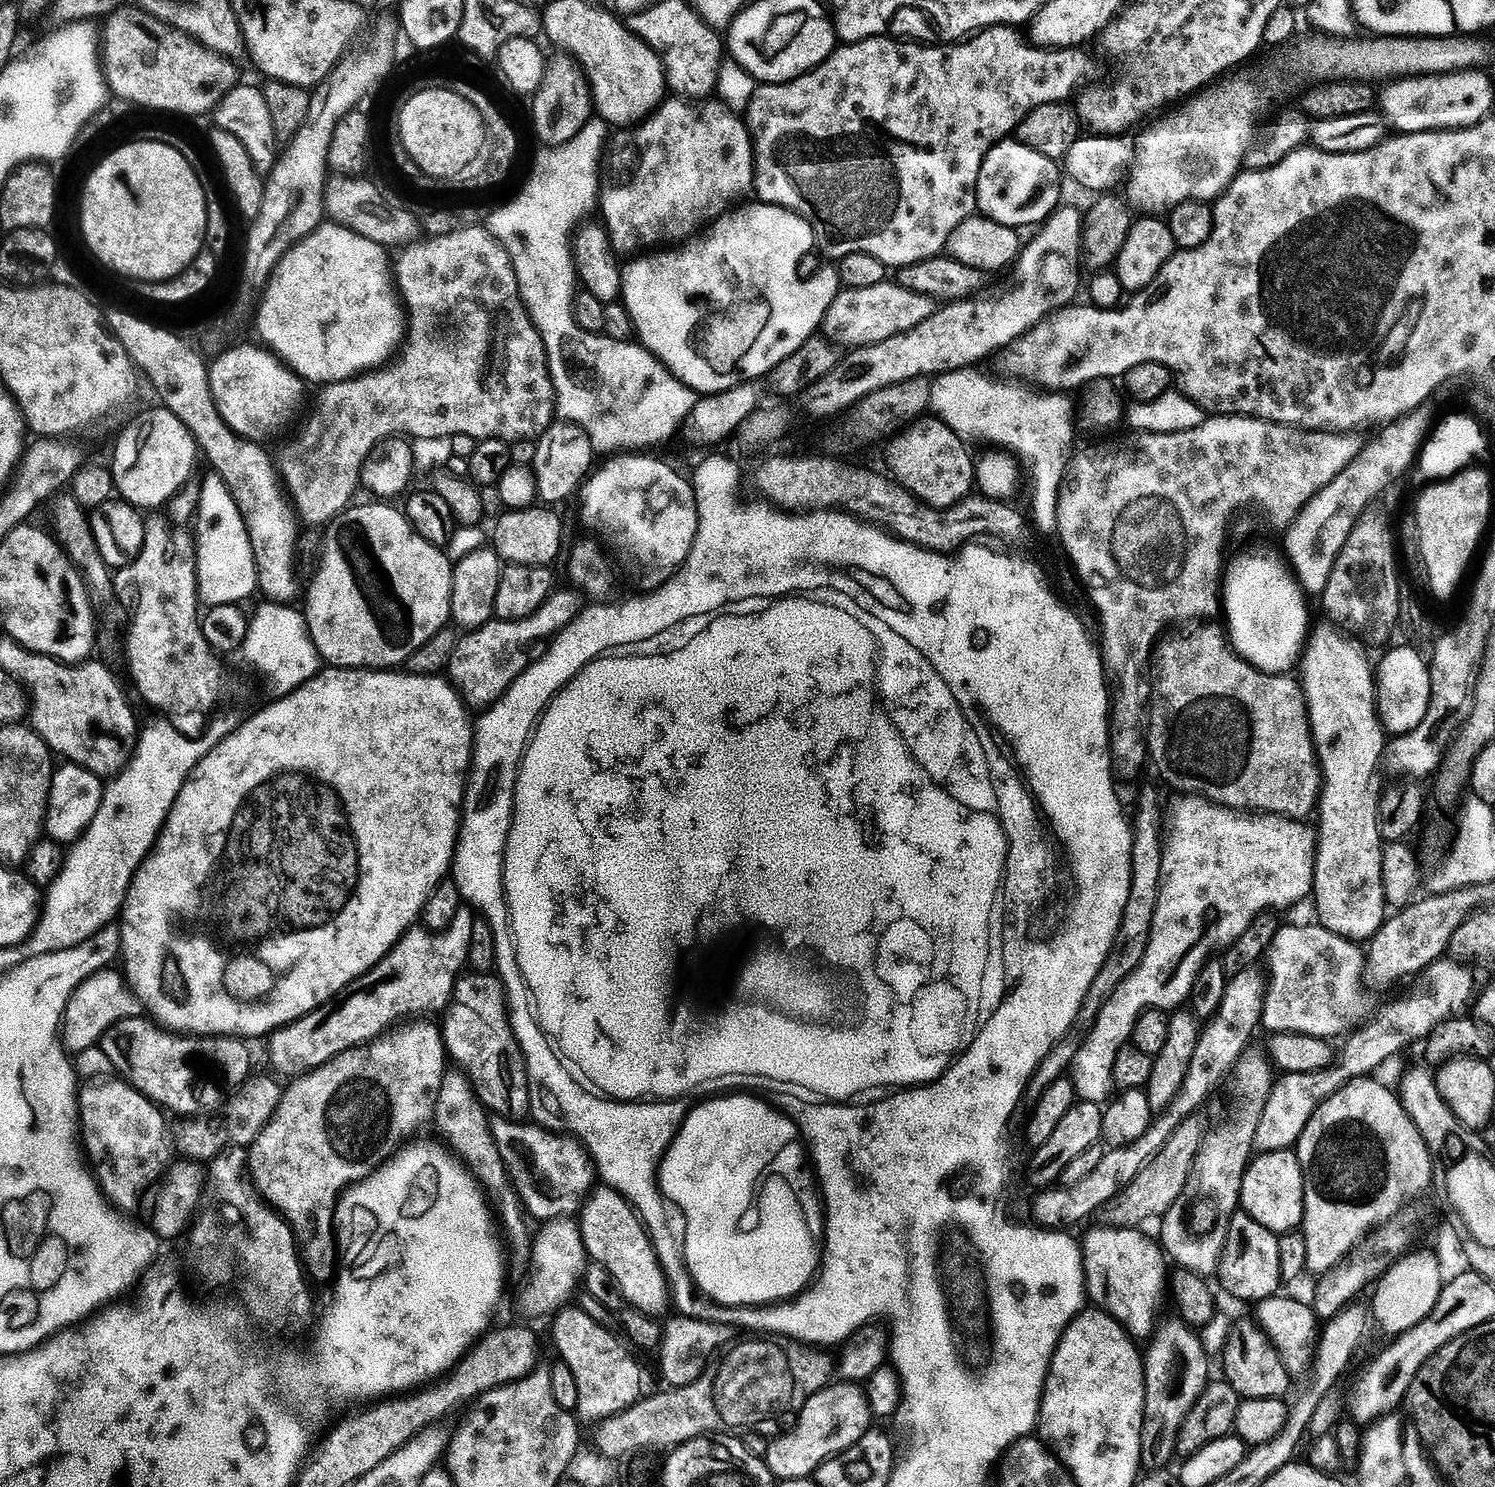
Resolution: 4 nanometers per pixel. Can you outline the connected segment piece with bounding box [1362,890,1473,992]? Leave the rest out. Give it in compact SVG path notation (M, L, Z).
M1468 890L1447 893L1445 896L1428 894L1417 899L1409 908L1389 915L1367 945L1363 987L1368 987L1372 992L1388 992L1399 980L1407 976L1419 977L1443 957L1451 949L1454 934L1470 915L1472 894Z

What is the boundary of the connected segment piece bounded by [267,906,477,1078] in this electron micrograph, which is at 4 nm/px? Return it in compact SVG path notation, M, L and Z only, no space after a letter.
M462 906L458 918L454 918L445 932L435 933L423 926L413 926L367 974L347 984L321 1008L286 1028L276 1029L267 1043L268 1056L281 1072L279 1075L295 1078L312 1072L346 1050L363 1048L381 1039L391 1029L388 1028L391 1024L399 1025L399 1020L407 1016L424 1018L427 1012L443 1013L452 1003L452 991L465 971L470 933L474 931L476 919L473 909Z

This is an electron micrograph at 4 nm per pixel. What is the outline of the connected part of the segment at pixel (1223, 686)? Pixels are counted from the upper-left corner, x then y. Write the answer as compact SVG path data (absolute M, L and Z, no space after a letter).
M1223 631L1220 632L1192 632L1189 636L1180 636L1177 640L1167 640L1159 645L1158 651L1154 656L1154 664L1160 667L1160 677L1155 677L1154 680L1154 703L1150 708L1150 715L1147 717L1146 724L1146 747L1150 753L1151 763L1156 763L1156 768L1173 784L1176 788L1181 788L1179 791L1184 794L1191 794L1194 796L1200 796L1208 800L1211 804L1217 804L1221 808L1228 808L1235 810L1240 814L1263 814L1266 816L1278 816L1281 818L1287 818L1290 820L1296 820L1299 822L1304 822L1309 819L1308 815L1315 813L1318 808L1318 801L1320 799L1320 790L1322 787L1322 773L1320 770L1320 765L1316 758L1316 746L1312 742L1312 727L1308 725L1308 704L1304 701L1304 689L1302 687L1301 681L1299 679L1293 678L1288 674L1273 674L1270 672L1260 671L1255 665L1251 663L1248 659L1244 659L1235 648L1232 646L1232 641Z

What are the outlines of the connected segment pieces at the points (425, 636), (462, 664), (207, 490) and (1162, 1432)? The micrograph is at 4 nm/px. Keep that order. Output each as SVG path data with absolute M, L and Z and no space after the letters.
M368 502L349 507L340 513L331 524L327 525L324 536L324 557L320 560L320 569L312 580L312 589L308 592L308 621L309 634L312 636L314 646L320 652L320 659L325 665L333 668L358 668L361 670L396 670L407 665L411 656L418 651L438 630L442 630L448 623L452 614L452 570L453 561L441 549L422 539L409 522L407 515L400 512L388 502Z
M572 586L567 587L553 591L548 601L537 612L530 614L530 618L521 620L494 618L481 628L471 629L467 634L460 636L460 642L450 658L446 672L473 709L474 707L480 708L479 710L487 709L503 698L512 683L528 668L530 663L528 647L538 643L539 640L547 641L555 637L556 633L570 622L574 622L574 618L578 618L584 611L586 607L584 592Z
M215 474L203 477L201 486L201 500L194 517L196 526L196 548L194 555L196 560L196 584L199 592L199 603L213 608L223 604L243 605L252 595L257 595L256 563L254 562L254 550L250 546L250 534L244 524L244 516L238 510L230 490L223 478Z
M1171 1318L1156 1332L1148 1352L1143 1353L1144 1362L1144 1425L1142 1426L1142 1446L1140 1447L1140 1462L1145 1469L1155 1470L1168 1468L1176 1456L1176 1439L1180 1436L1180 1426L1188 1411L1195 1406L1198 1398L1204 1393L1210 1383L1208 1377L1208 1360L1210 1353L1204 1349L1204 1341L1183 1320Z

